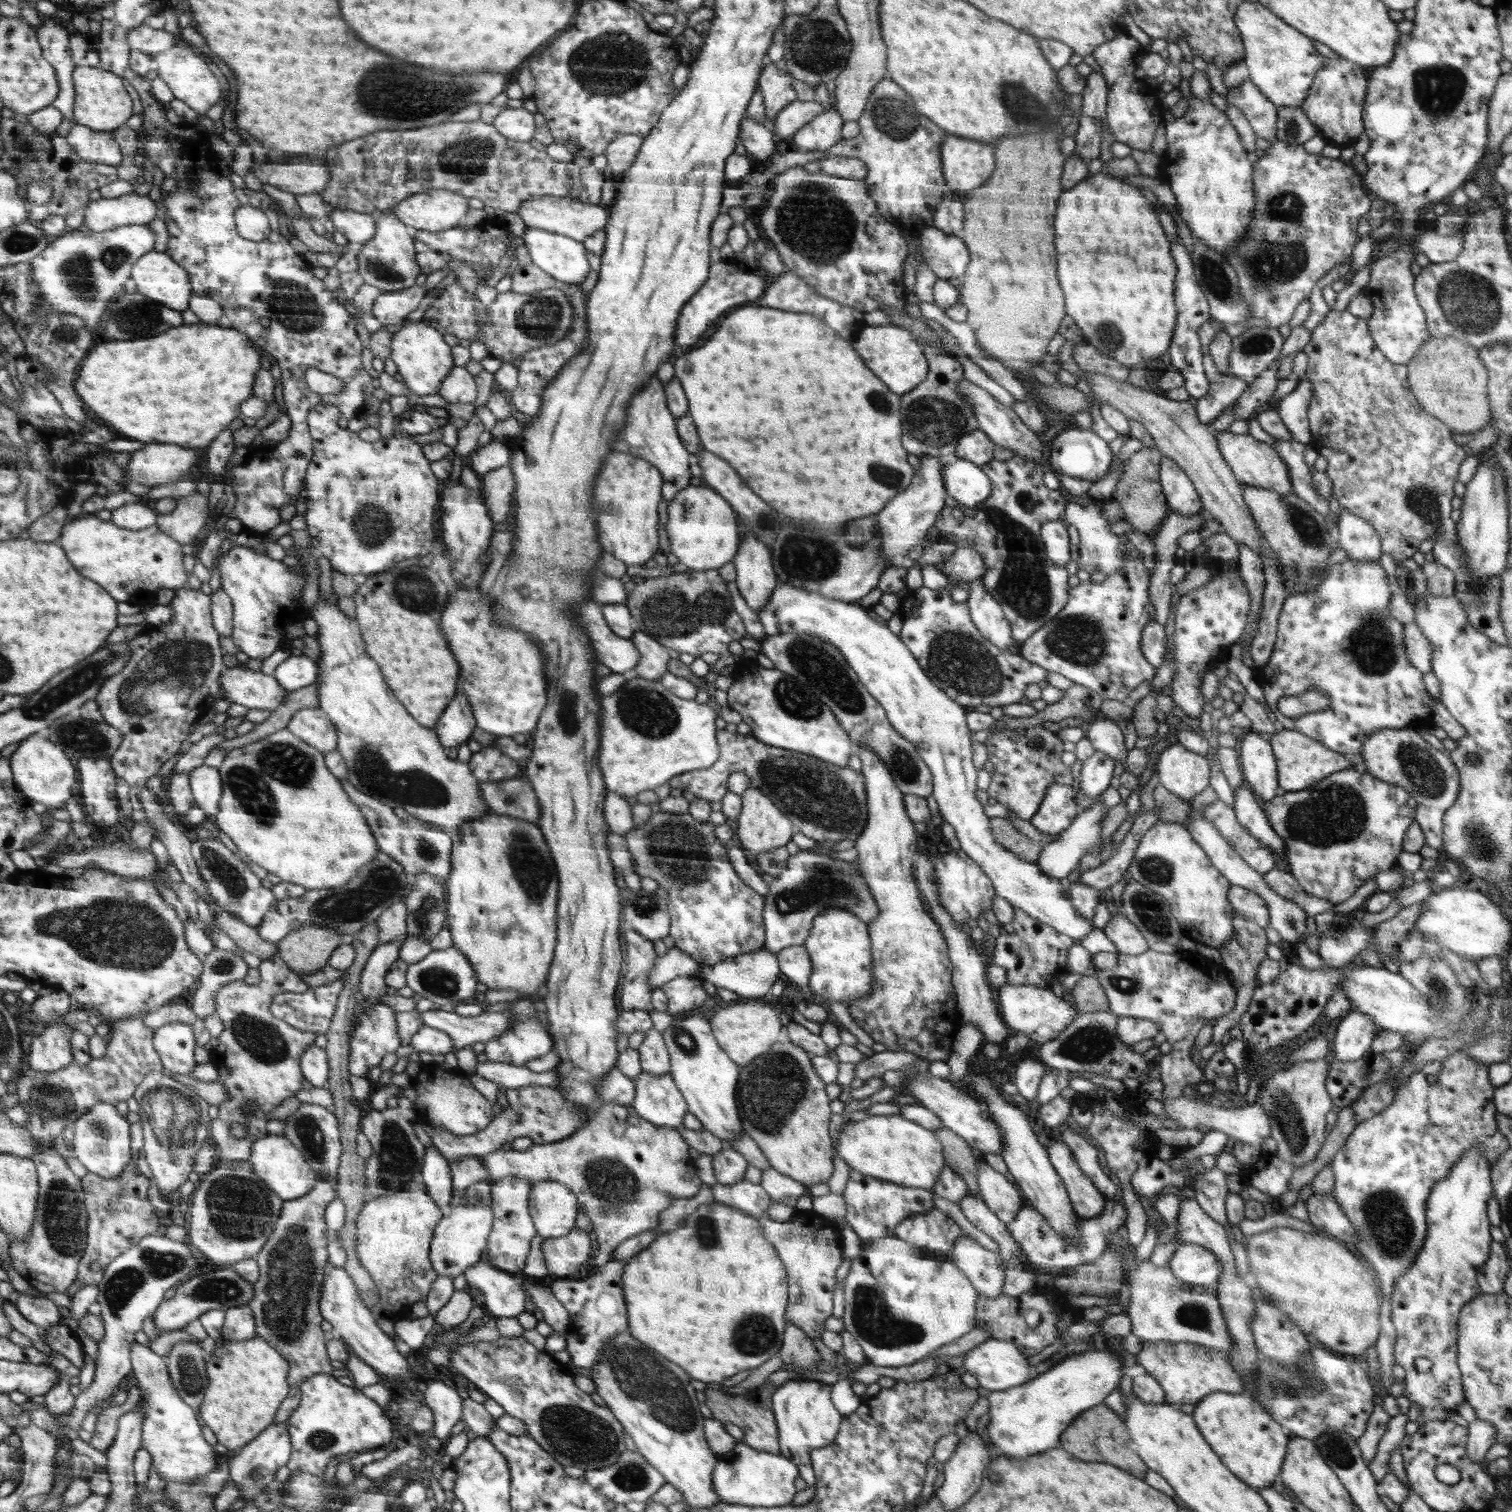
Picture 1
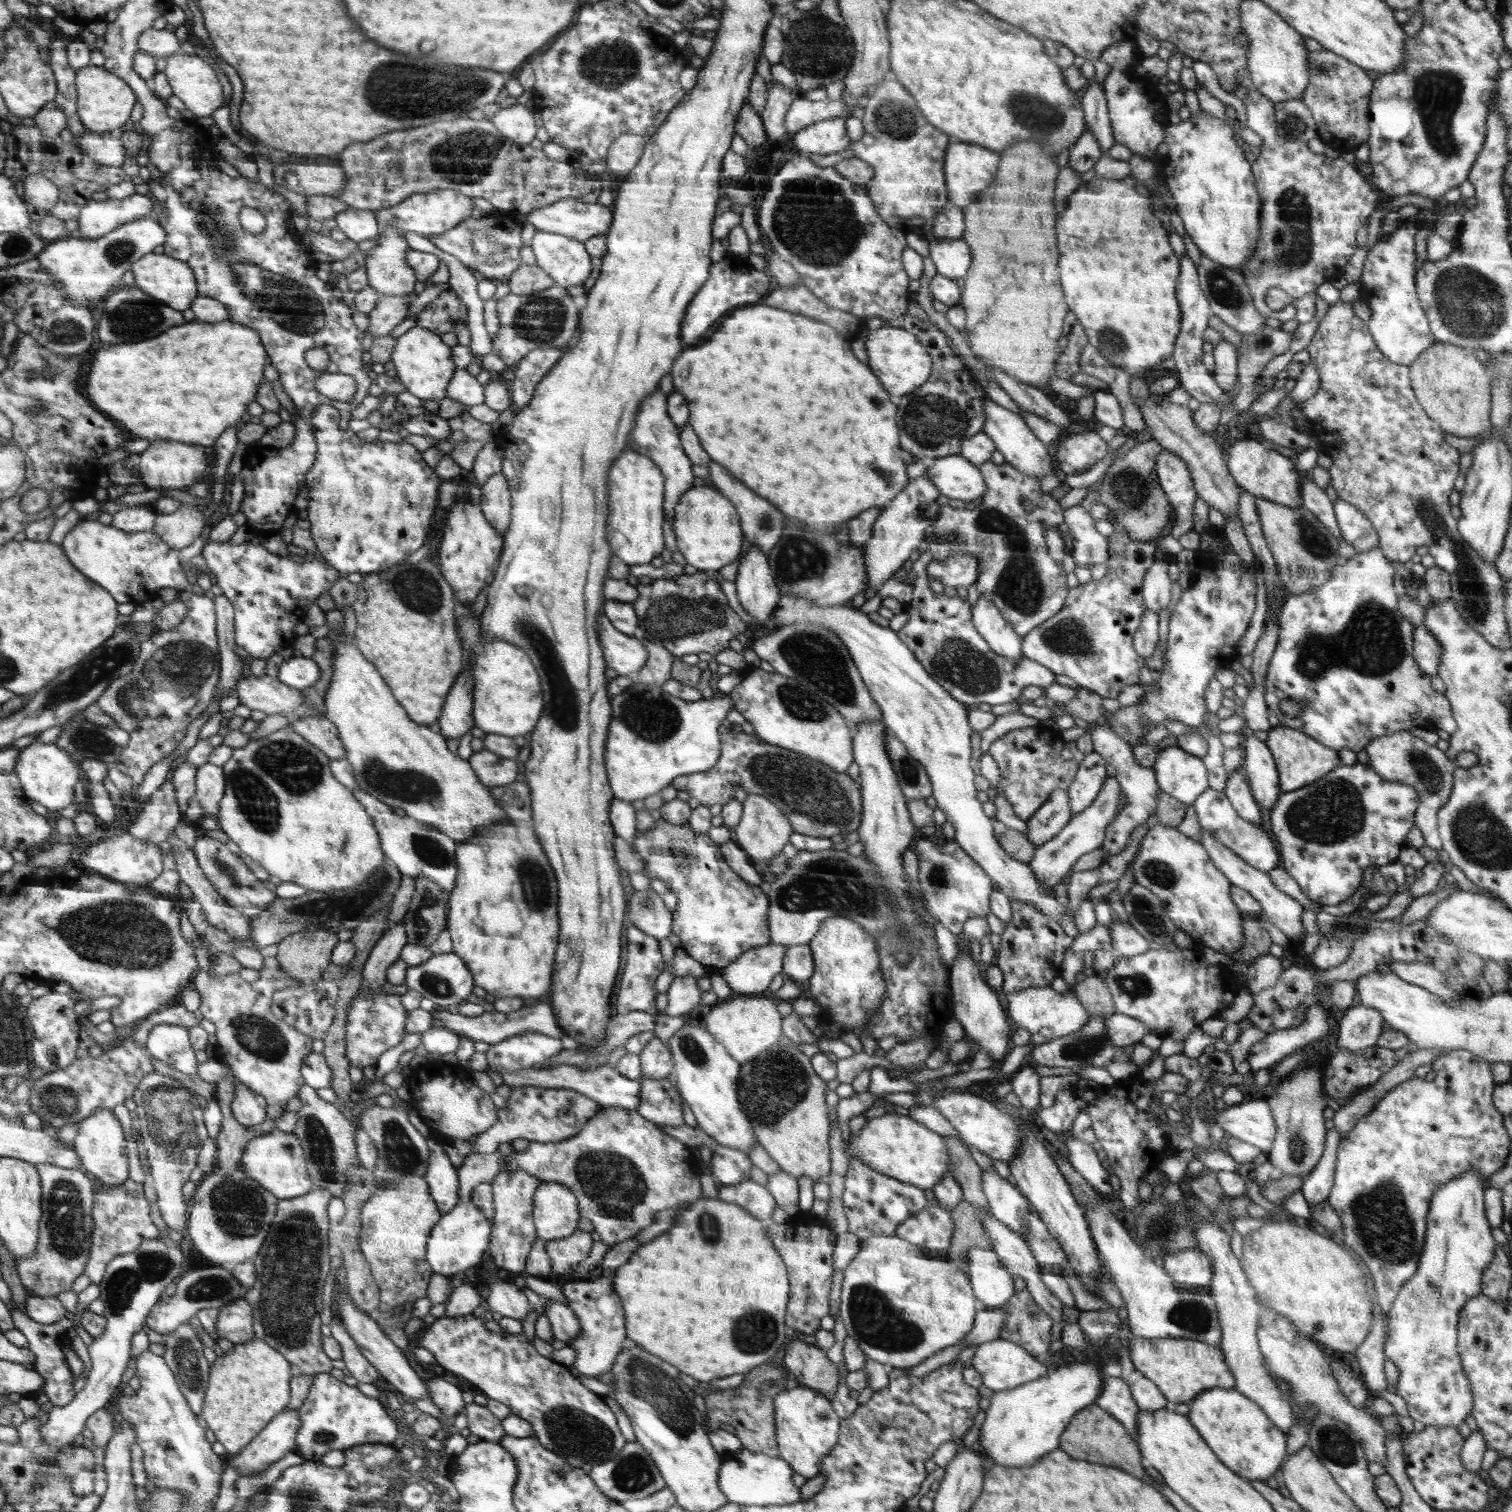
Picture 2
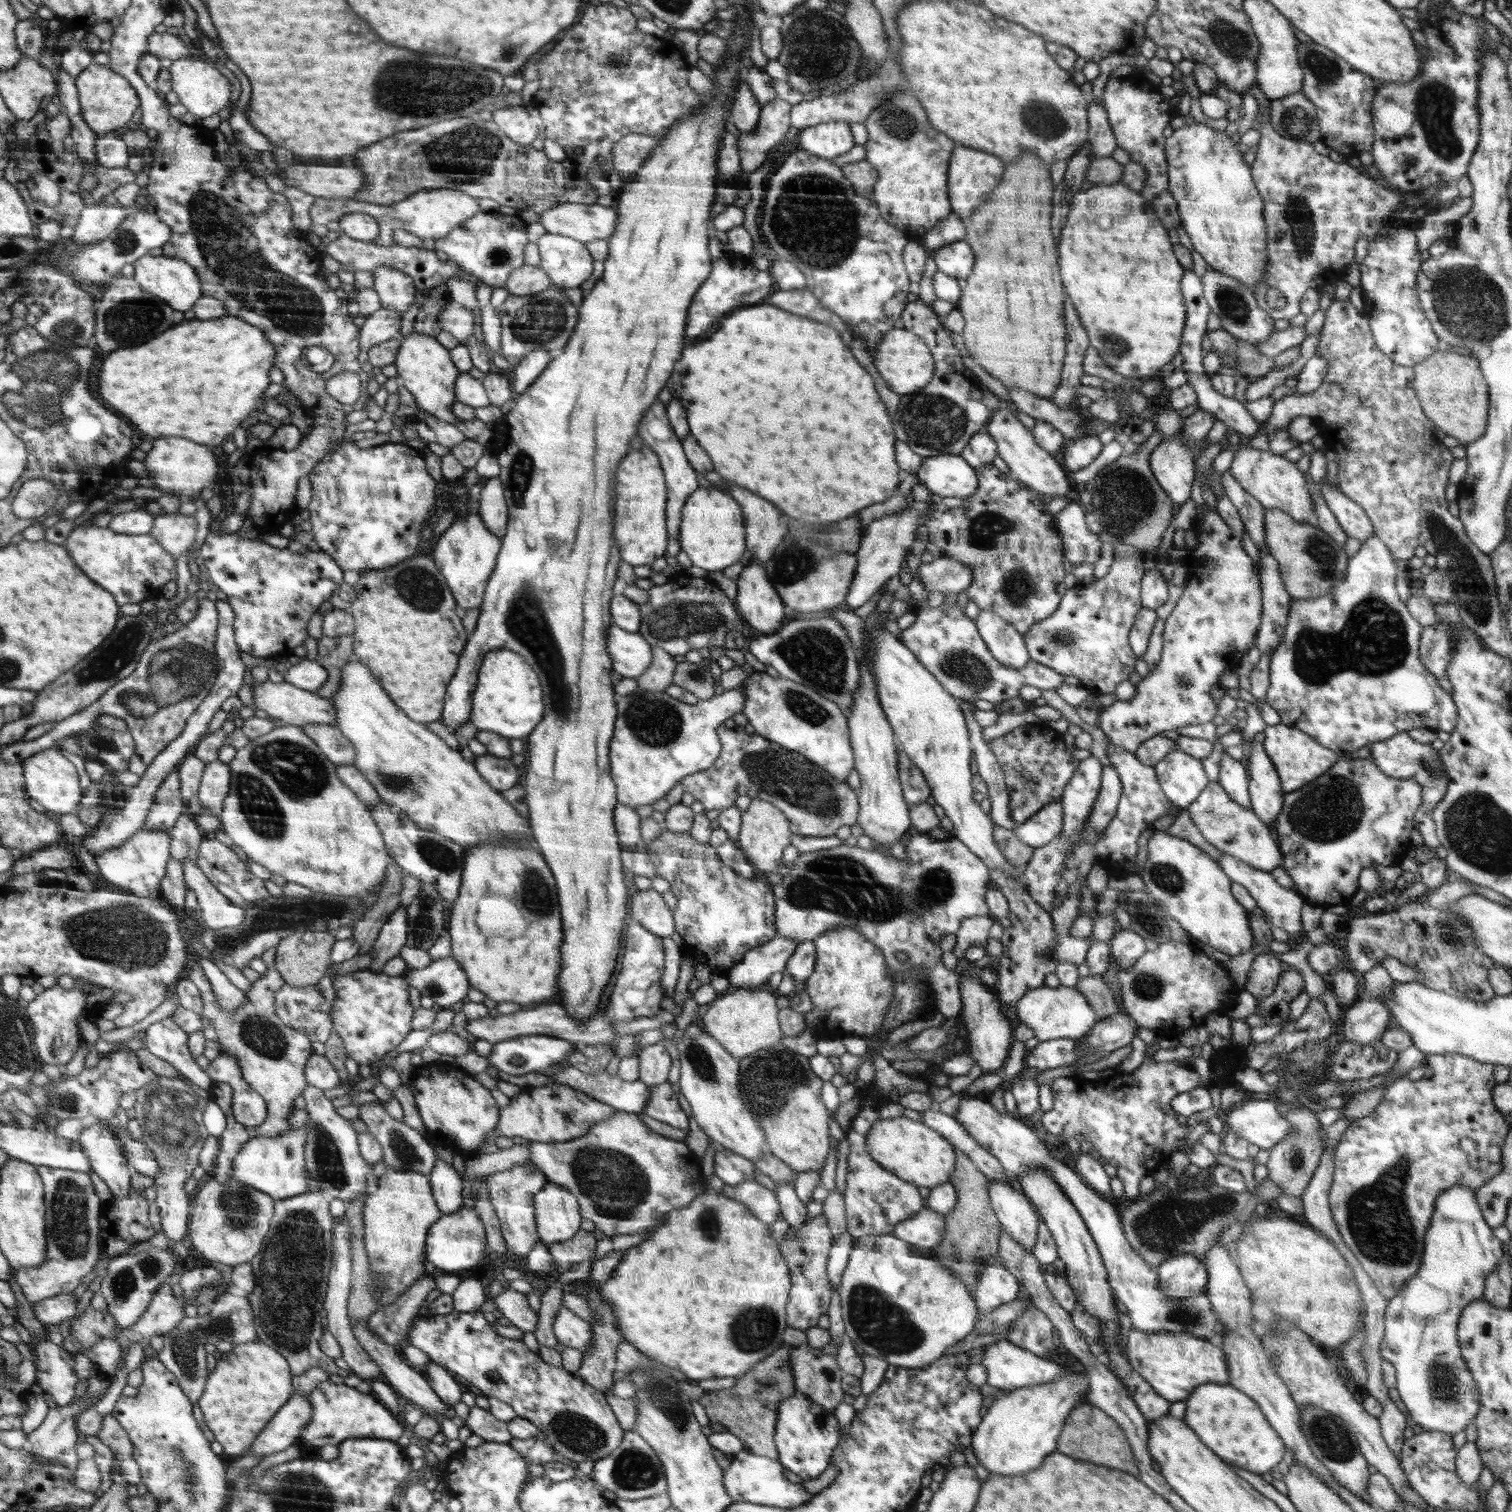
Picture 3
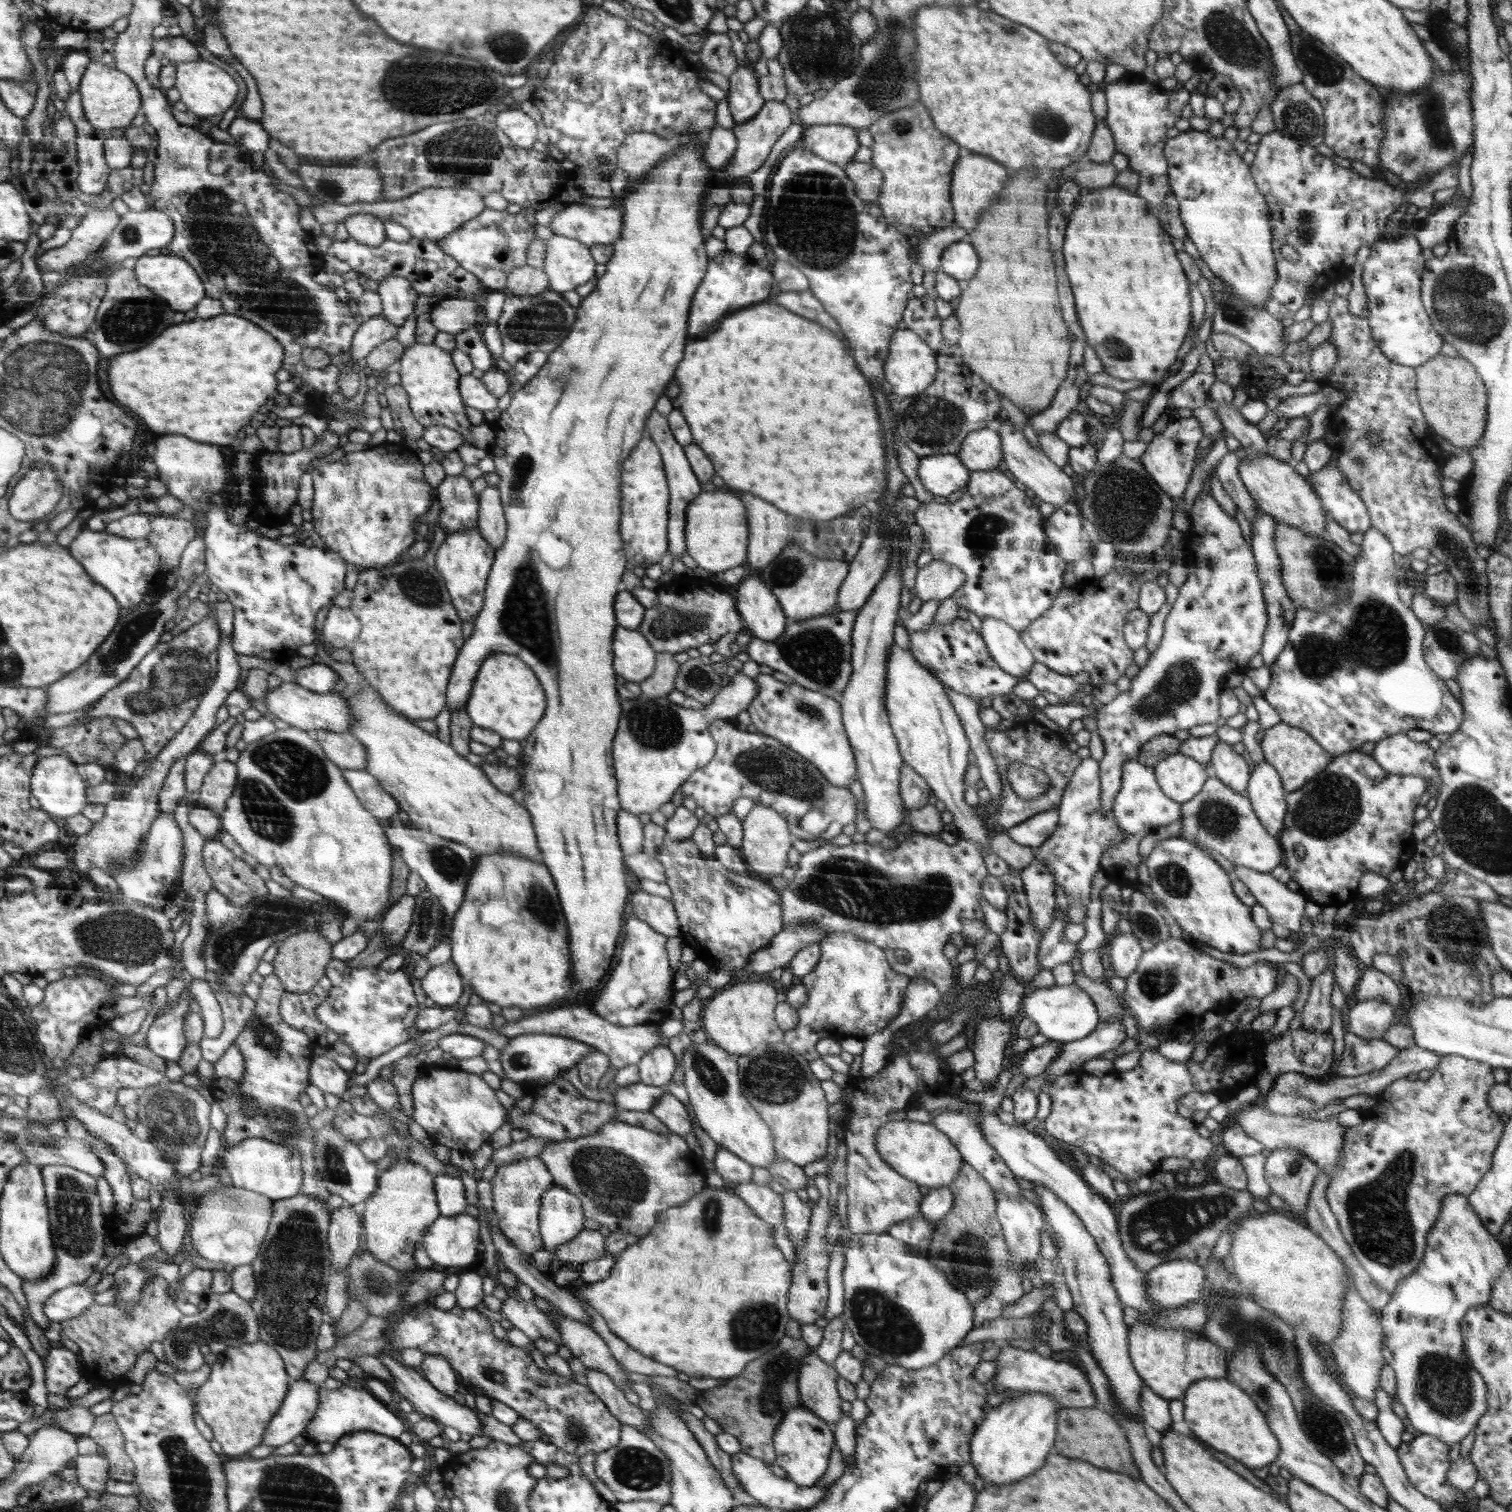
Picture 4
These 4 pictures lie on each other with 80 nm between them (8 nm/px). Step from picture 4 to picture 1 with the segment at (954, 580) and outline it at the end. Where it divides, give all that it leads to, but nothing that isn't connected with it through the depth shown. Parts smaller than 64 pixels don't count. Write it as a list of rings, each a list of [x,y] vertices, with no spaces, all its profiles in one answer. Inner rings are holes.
[[[973,548],[956,549],[947,561],[935,566],[953,583],[981,578],[987,569],[982,555]]]

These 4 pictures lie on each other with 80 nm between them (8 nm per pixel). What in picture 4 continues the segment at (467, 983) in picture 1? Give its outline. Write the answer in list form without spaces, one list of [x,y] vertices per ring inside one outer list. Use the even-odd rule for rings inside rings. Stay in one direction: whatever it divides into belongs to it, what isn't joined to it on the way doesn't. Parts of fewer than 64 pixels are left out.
[[[454,964],[431,967],[423,976],[422,988],[428,998],[434,1000],[436,1006],[453,1007],[454,1002],[462,996],[462,978]]]

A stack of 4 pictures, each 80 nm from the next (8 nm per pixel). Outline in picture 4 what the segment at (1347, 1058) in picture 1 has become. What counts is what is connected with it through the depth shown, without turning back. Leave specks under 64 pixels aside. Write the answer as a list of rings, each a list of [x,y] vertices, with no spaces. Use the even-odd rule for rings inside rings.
[[[1380,999],[1349,1004],[1345,1009],[1346,1032],[1354,1033],[1365,1039],[1380,1039],[1395,1023],[1393,1008]]]

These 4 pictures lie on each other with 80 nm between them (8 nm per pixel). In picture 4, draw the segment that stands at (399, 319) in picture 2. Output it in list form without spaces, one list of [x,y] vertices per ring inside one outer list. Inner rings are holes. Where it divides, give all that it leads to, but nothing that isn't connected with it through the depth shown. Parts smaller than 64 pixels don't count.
[[[382,314],[373,316],[362,323],[354,336],[351,361],[358,362],[362,358],[366,358],[373,348],[381,347],[390,339],[398,336],[398,332],[402,332],[402,328],[393,324]]]

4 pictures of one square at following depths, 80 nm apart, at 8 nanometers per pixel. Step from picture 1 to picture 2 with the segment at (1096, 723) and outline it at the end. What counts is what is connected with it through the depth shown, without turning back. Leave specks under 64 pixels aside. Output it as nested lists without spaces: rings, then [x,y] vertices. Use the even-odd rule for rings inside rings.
[[[1093,724],[1090,727],[1090,738],[1092,738],[1094,752],[1102,756],[1108,765],[1116,768],[1114,778],[1118,781],[1123,795],[1124,808],[1120,810],[1120,814],[1105,829],[1104,840],[1099,846],[1099,849],[1103,850],[1108,857],[1112,857],[1120,854],[1125,849],[1132,836],[1132,831],[1142,823],[1146,823],[1148,818],[1156,812],[1159,786],[1156,782],[1155,770],[1136,764],[1133,748],[1124,739],[1120,739],[1114,733],[1114,730],[1110,729],[1110,724],[1102,724],[1102,726]]]

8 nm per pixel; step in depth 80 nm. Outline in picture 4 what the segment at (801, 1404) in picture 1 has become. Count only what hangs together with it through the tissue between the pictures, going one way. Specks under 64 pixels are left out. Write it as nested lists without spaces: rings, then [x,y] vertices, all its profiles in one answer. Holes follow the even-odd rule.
[[[800,1404],[796,1408],[789,1408],[773,1439],[776,1451],[774,1464],[783,1468],[787,1478],[794,1481],[794,1484],[814,1487],[827,1471],[830,1451],[837,1441],[835,1432],[836,1430],[833,1430],[830,1424],[805,1405]]]

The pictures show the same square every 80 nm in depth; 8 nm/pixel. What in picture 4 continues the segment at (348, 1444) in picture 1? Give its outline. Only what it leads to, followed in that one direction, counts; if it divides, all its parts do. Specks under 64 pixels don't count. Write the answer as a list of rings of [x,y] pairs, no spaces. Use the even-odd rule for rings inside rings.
[[[320,1384],[320,1406],[304,1434],[308,1442],[334,1444],[354,1432],[376,1432],[382,1436],[392,1436],[394,1439],[398,1439],[400,1434],[404,1432],[404,1424],[400,1418],[396,1418],[386,1408],[384,1401],[380,1402],[380,1399],[376,1398],[375,1395],[368,1394],[366,1388],[356,1390],[356,1388],[343,1385],[339,1389],[330,1390],[324,1384]]]

